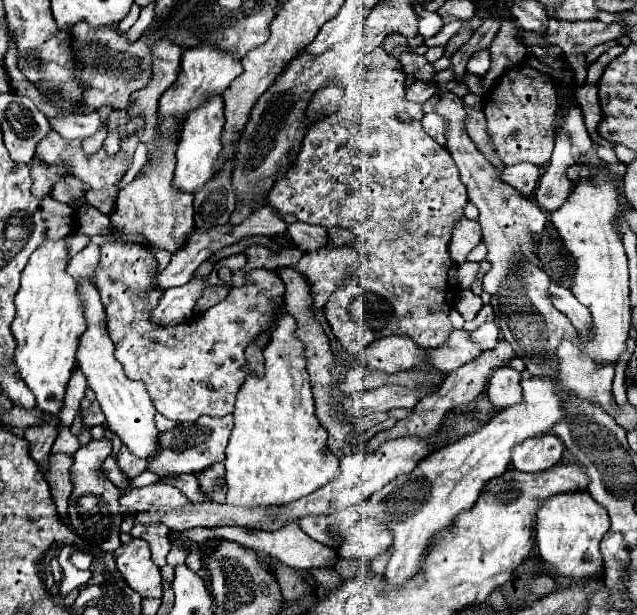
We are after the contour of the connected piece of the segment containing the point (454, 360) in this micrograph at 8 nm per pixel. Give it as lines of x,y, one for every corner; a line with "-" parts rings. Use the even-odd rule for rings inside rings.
452,329
452,335
448,335
448,343
444,343
444,347
434,347
434,349
424,347
424,353
428,355
428,363
432,367
450,373
466,365
468,361
476,359
482,351
476,343
468,339
468,331

